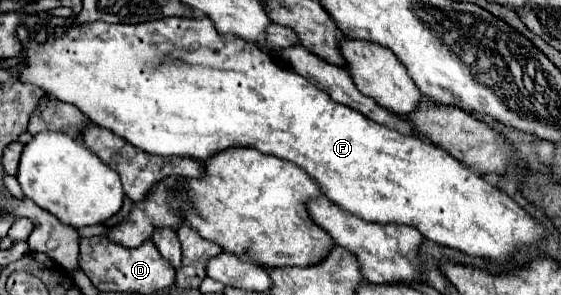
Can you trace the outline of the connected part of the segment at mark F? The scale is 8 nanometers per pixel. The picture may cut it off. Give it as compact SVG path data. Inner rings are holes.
M167 17L139 25L109 25L103 21L81 25L75 19L61 37L53 35L45 43L33 41L25 25L17 27L17 35L27 53L25 67L19 71L23 83L33 83L47 91L49 97L75 105L91 123L113 131L149 155L205 161L229 147L253 147L303 167L317 181L325 197L361 219L383 225L411 225L439 245L489 261L505 261L523 245L545 237L541 223L481 175L447 155L447 151L415 135L387 129L355 109L335 103L305 77L273 63L257 45L219 33L209 17Z

